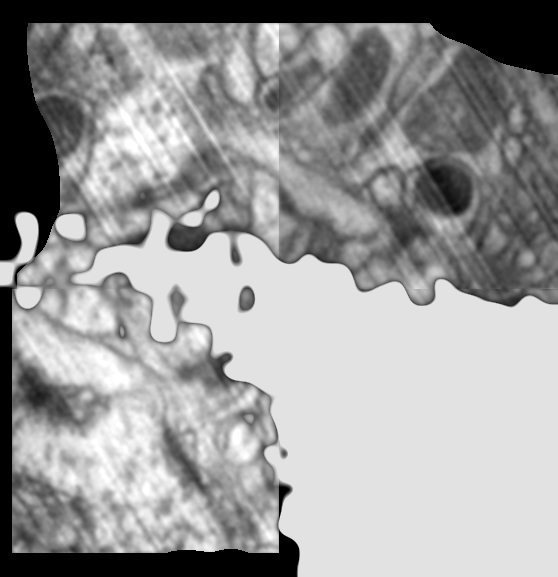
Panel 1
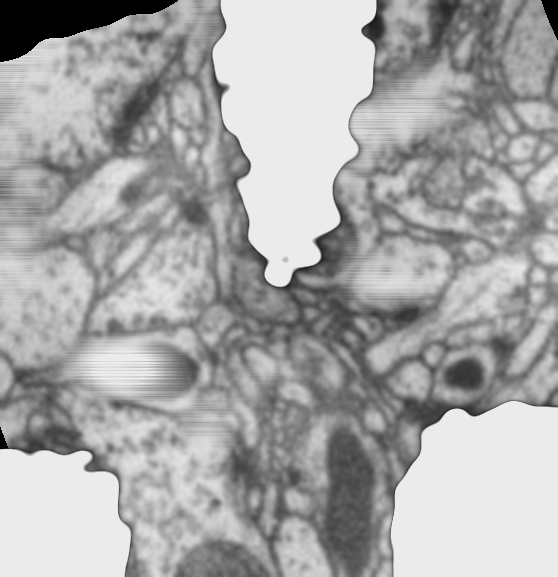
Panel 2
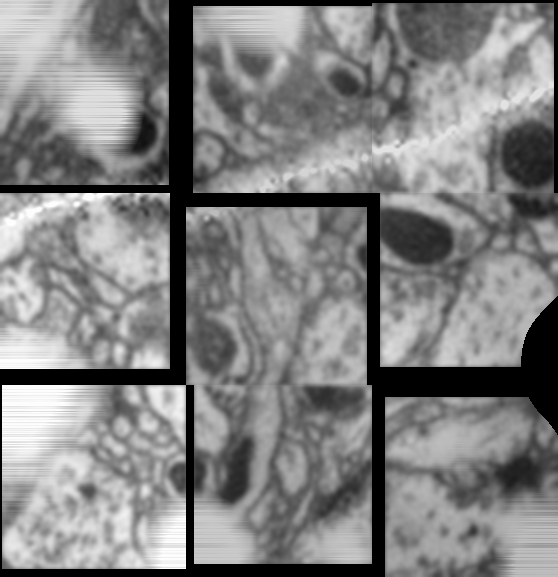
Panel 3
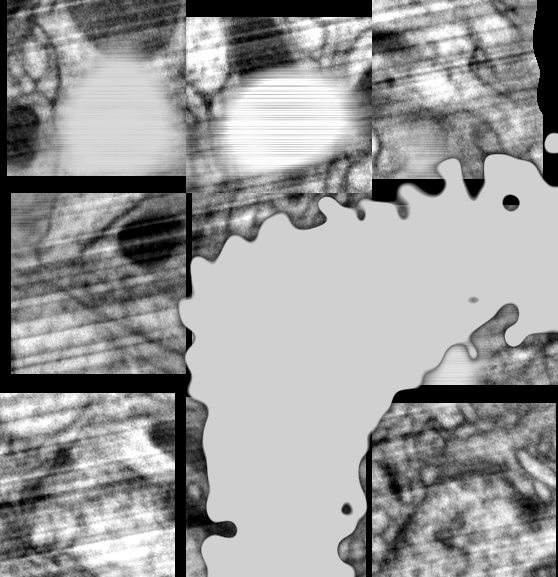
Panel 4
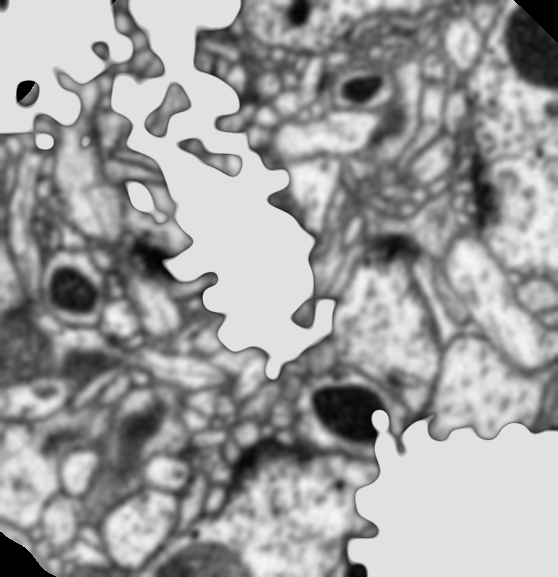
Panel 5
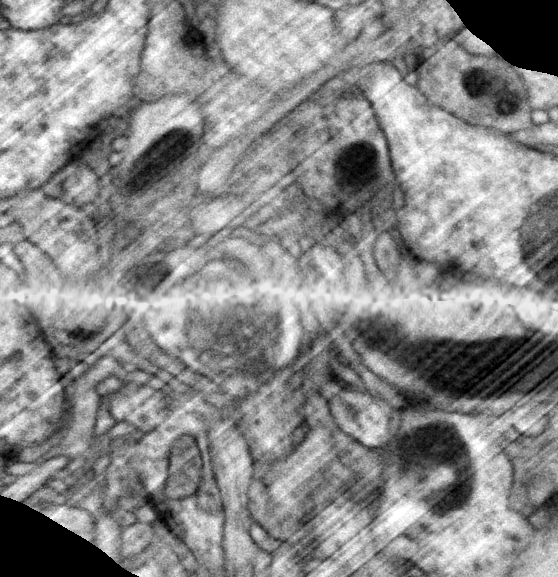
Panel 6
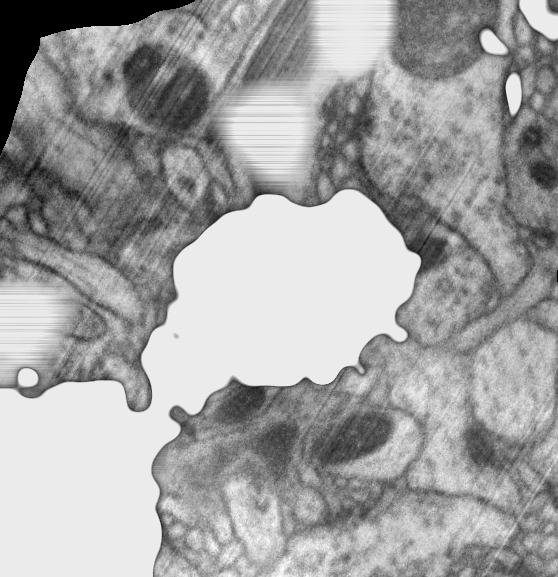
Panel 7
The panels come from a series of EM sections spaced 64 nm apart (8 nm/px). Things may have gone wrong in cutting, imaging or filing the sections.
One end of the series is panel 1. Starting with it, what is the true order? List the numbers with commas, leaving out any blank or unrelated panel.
1, 3, 5, 2, 4, 6, 7

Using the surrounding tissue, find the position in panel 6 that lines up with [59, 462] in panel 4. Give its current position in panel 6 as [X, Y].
[193, 32]

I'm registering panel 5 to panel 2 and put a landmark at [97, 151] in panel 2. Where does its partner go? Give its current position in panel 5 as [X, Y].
[501, 237]

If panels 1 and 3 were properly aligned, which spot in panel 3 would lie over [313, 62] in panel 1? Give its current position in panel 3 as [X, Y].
[302, 40]

